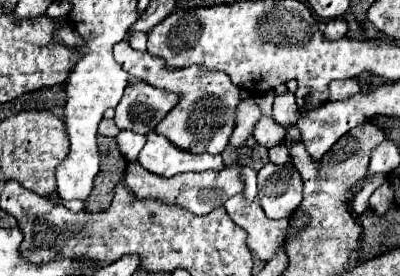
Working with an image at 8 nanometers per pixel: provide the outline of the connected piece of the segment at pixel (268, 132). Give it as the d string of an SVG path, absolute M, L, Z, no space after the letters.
M261 116L261 120L255 124L255 130L253 130L253 136L257 140L259 146L265 146L265 148L271 148L271 146L277 146L279 140L285 136L287 132L271 118L271 116Z

